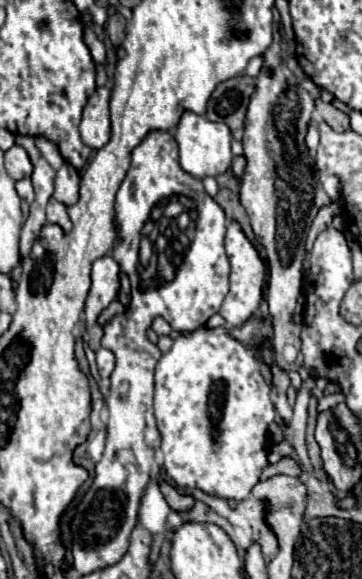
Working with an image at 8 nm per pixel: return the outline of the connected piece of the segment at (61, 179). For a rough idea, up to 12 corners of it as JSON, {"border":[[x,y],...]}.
{"border":[[63,163],[53,197],[65,205],[79,201],[79,173]]}

